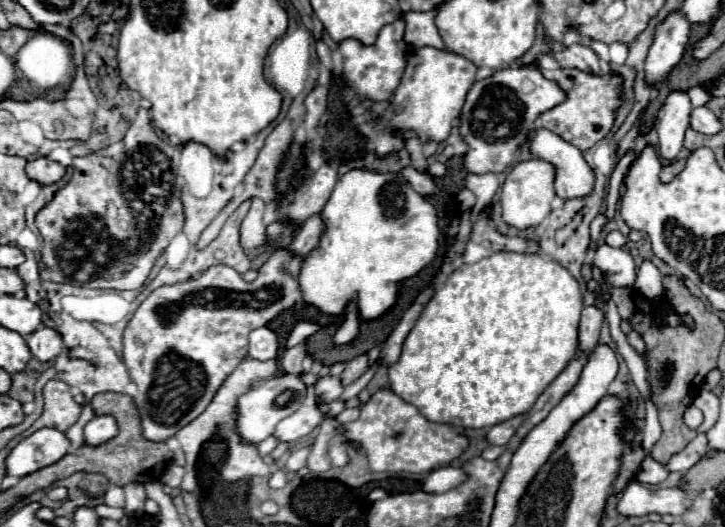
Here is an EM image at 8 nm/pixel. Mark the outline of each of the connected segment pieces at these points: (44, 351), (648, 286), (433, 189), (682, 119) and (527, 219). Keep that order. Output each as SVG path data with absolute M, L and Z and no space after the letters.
M41 327L35 333L31 333L27 337L27 345L29 345L33 357L37 357L43 363L55 359L63 351L63 339L51 327Z
M643 261L643 265L639 267L635 287L647 299L659 299L661 297L661 273L653 267L651 261Z
M403 167L397 175L401 175L417 193L421 195L431 195L437 193L437 185L433 183L433 179L427 173L419 173L415 167Z
M673 91L663 105L663 115L657 123L659 155L673 161L683 147L683 135L689 127L691 101L685 91Z
M529 159L523 163L517 163L503 187L501 187L501 217L507 225L515 227L515 229L529 229L529 227L537 227L551 211L551 201L555 197L555 189L553 189L553 167L549 167L549 163L541 161L541 159Z

